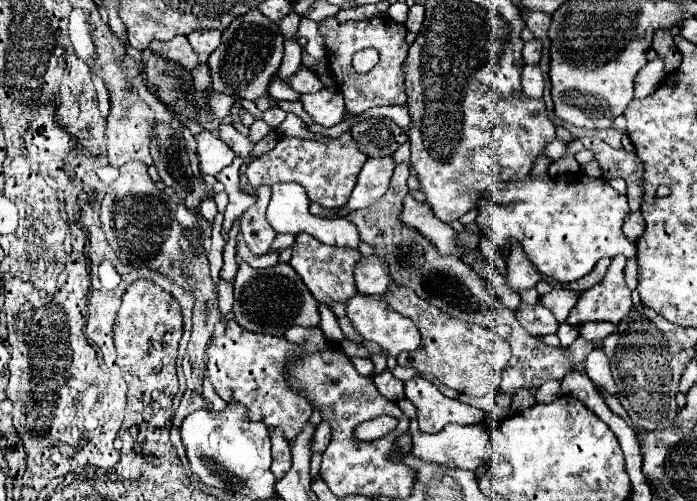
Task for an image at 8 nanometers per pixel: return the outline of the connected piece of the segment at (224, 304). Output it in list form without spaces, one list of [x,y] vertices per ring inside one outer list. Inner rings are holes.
[[[219,276],[217,280],[217,292],[219,292],[219,308],[221,308],[221,318],[227,322],[227,314],[231,312],[233,306],[233,282],[227,282]]]

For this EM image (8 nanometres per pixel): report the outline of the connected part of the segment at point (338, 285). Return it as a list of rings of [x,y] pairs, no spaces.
[[[305,232],[295,234],[295,242],[291,248],[293,248],[293,256],[289,260],[291,268],[297,272],[311,294],[321,304],[345,302],[345,300],[349,300],[349,296],[353,296],[357,292],[355,280],[353,280],[353,268],[355,268],[357,260],[361,258],[359,248],[329,246]]]

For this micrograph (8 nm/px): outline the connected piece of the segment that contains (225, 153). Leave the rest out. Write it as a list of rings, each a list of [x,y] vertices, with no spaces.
[[[207,130],[195,134],[195,142],[197,142],[199,166],[203,174],[217,174],[225,166],[229,166],[235,158],[235,152]]]

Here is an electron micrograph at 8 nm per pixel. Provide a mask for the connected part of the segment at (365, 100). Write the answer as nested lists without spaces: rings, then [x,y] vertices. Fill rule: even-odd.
[[[333,16],[325,18],[319,22],[319,32],[325,40],[327,48],[327,62],[333,72],[333,78],[345,98],[345,106],[353,114],[363,114],[369,108],[375,106],[385,106],[385,104],[405,104],[405,86],[403,86],[403,76],[401,76],[401,64],[407,58],[407,42],[405,34],[407,28],[403,24],[393,22],[389,16],[375,16],[367,20],[347,20],[347,22],[337,22]],[[363,48],[375,48],[381,56],[381,62],[377,62],[375,68],[371,68],[365,74],[355,72],[351,58],[357,50]]]

